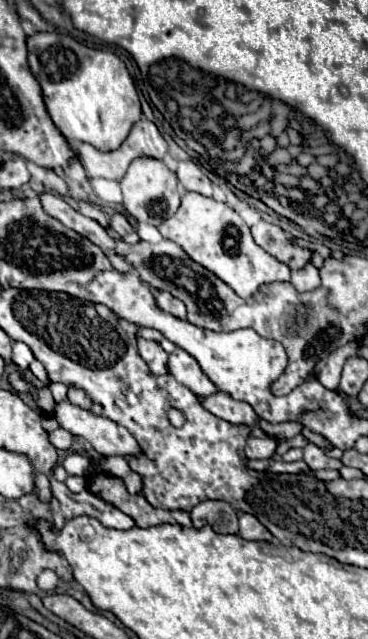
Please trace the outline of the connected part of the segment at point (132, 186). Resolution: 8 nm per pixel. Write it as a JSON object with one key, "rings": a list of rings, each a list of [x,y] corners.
{"rings":[[[137,158],[135,162],[131,162],[125,178],[119,184],[125,210],[139,222],[147,222],[151,226],[159,226],[163,220],[173,216],[181,204],[183,190],[179,190],[177,176],[157,158]]]}

